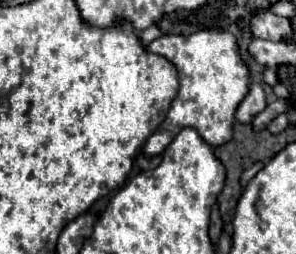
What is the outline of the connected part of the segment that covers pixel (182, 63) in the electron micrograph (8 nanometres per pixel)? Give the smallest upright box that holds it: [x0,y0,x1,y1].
[144,31,248,157]

